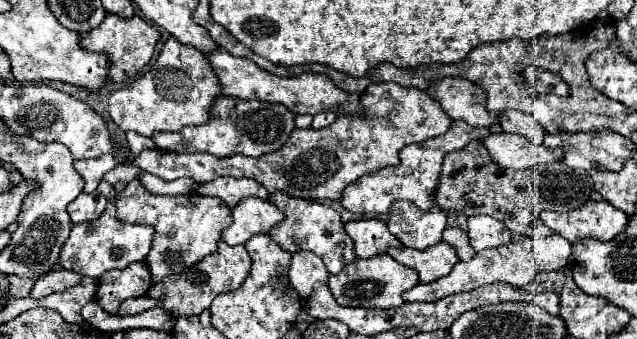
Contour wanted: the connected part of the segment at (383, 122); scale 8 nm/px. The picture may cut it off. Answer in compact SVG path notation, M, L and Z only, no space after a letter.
M393 82L371 84L367 88L367 92L361 94L361 106L365 108L365 116L339 116L333 124L329 124L323 130L295 128L291 132L289 140L285 142L285 148L279 148L277 152L269 152L257 159L249 156L217 158L217 156L209 156L209 154L189 154L189 152L185 154L185 152L165 152L159 148L145 148L137 158L131 160L131 166L137 166L163 180L177 180L177 178L185 176L185 178L193 178L199 184L217 180L221 176L235 176L235 178L245 176L245 178L255 178L259 184L263 184L267 188L267 192L285 190L287 194L297 196L297 198L309 198L309 200L329 198L333 202L339 202L341 192L349 184L357 182L365 174L379 172L381 168L387 168L387 166L397 166L401 148L405 148L407 144L413 144L413 142L423 142L427 138L439 136L439 134L447 132L453 122L427 92L417 90L417 88L403 88Z

